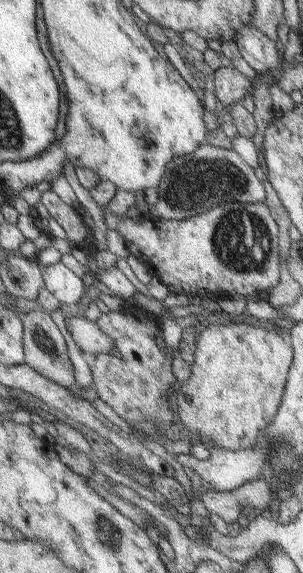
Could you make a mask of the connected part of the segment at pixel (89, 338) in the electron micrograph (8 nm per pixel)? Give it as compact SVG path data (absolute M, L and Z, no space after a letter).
M89 316L73 317L68 321L67 327L78 346L89 357L107 354L115 347L110 337L95 322L91 322Z

